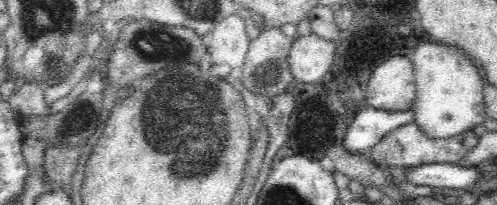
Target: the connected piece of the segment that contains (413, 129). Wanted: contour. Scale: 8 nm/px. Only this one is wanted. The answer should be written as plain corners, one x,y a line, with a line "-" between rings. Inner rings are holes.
413,122
390,130
369,148
369,156
380,166
403,166
403,168
417,168
424,164
453,163
461,160
479,142
480,136
473,130
453,135
449,138
431,138
421,127

